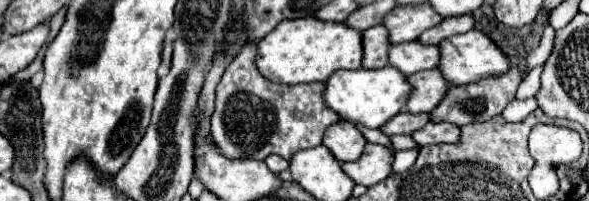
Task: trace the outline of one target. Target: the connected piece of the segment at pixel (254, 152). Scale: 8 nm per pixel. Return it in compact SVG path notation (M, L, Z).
M257 42L241 48L217 84L211 134L227 158L265 160L269 154L277 154L289 160L303 148L319 146L325 128L339 116L323 104L321 82L285 85L263 78L253 64L255 46Z

